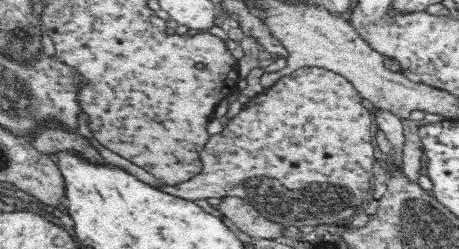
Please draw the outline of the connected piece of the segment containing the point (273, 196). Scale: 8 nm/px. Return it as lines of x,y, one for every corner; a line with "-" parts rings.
304,67
289,75
282,77
276,84
272,85
269,89
265,89
258,95
253,96
246,104
243,105
240,113
229,120
229,123
224,127
223,131
219,134
212,135
208,142
203,146
199,152
203,168
200,175
192,177
186,182
182,182
175,186
162,186
161,190
172,196
179,196
186,200
198,200
198,198
222,198
222,196
236,196
242,197
245,201
250,202
264,218
269,221
280,223
284,227
302,226
302,225
325,225
333,224
334,222
341,222
348,220
356,212
356,208
360,208
363,201
370,202
369,197
373,197
374,187
374,164
380,162
380,166
384,170
389,170
387,165
387,153
380,152
378,143
374,138
375,132
378,128
376,121
373,117
376,111
376,106
371,105
371,109
366,109
362,105
361,94
354,88
354,85
340,74
336,74
325,68
318,67

